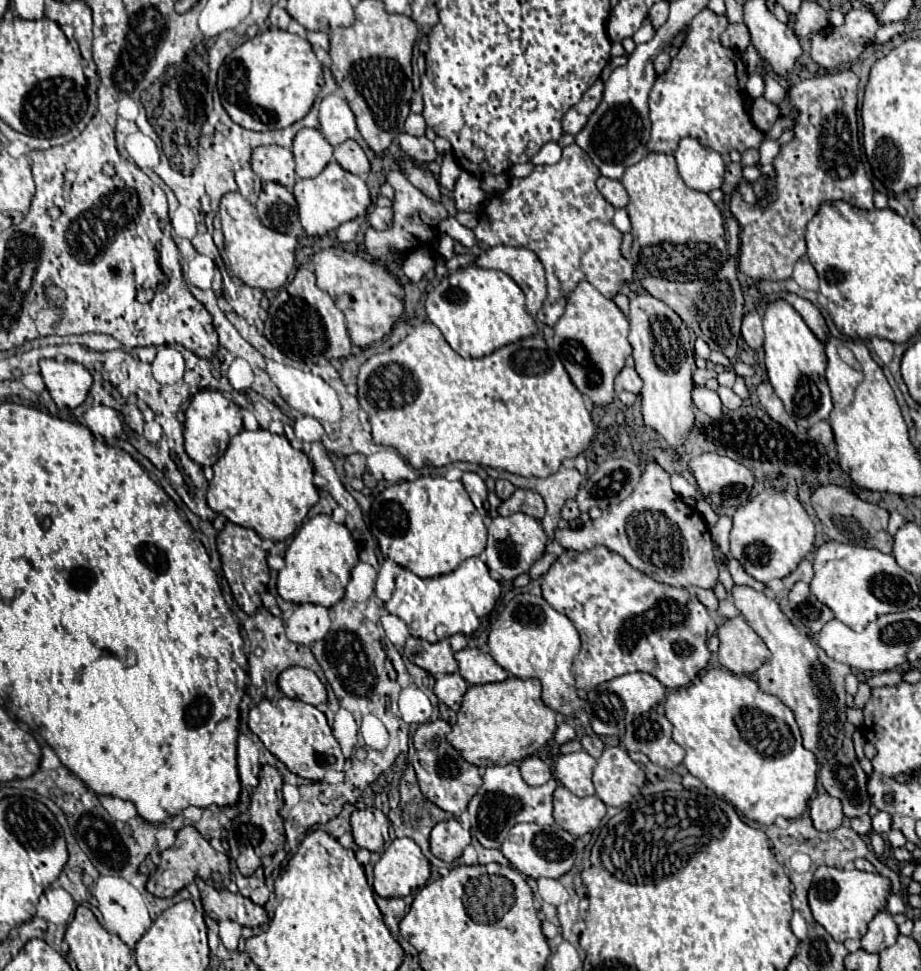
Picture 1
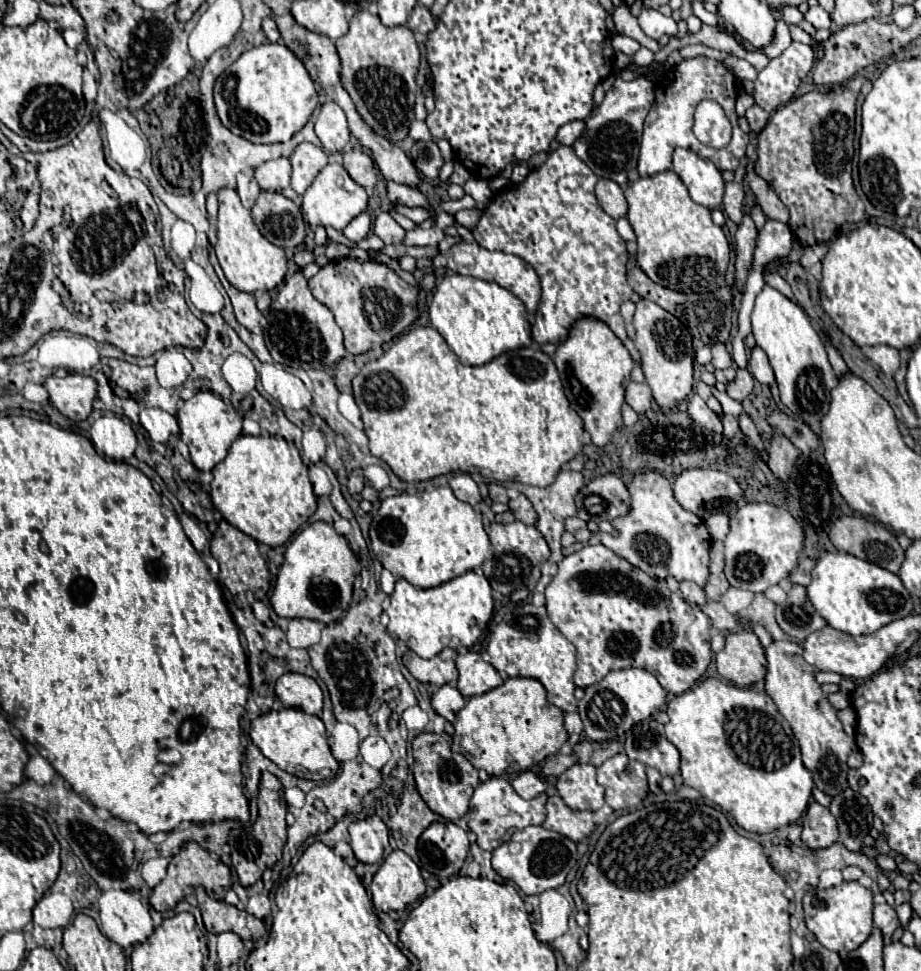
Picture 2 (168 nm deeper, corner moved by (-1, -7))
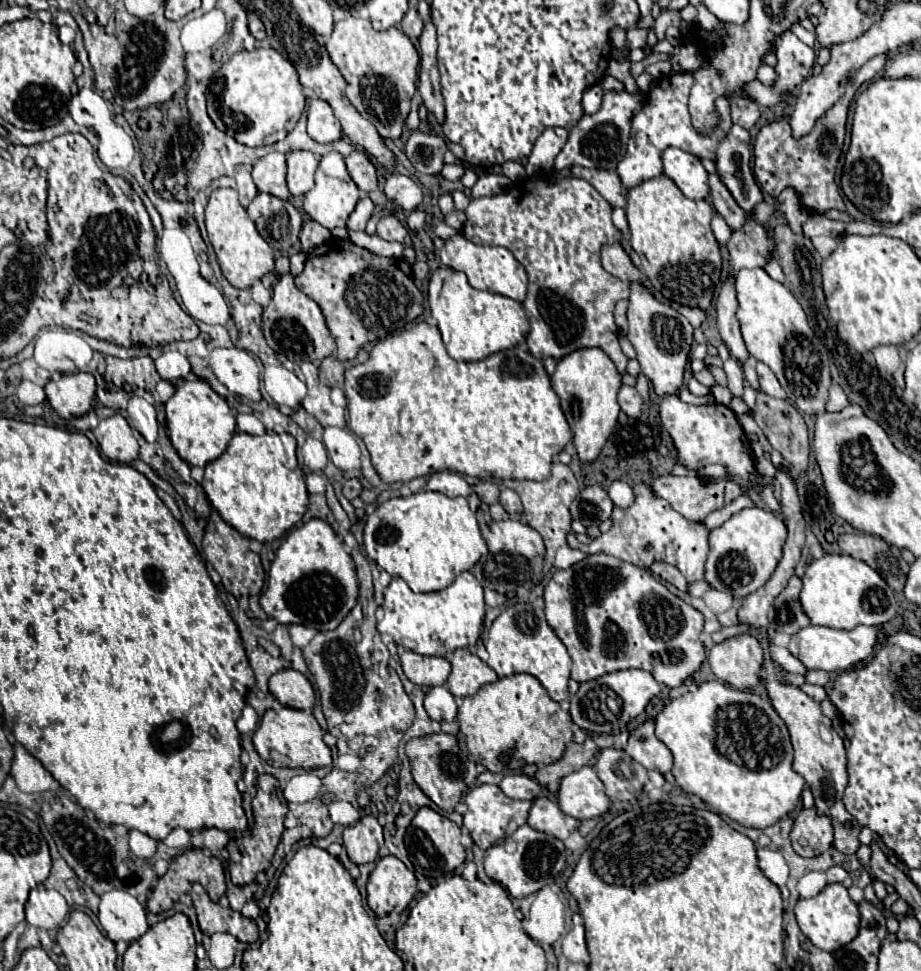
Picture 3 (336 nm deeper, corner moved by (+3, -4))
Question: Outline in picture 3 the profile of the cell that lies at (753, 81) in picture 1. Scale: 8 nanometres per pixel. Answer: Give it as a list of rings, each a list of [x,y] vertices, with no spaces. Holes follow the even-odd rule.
[[[786,31],[774,49],[778,63],[774,67],[776,81],[774,89],[778,93],[794,91],[810,73],[816,61],[816,53],[812,47],[804,45],[792,31]]]

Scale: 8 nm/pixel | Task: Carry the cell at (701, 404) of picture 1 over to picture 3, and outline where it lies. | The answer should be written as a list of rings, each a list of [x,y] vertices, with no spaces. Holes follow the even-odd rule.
[[[668,395],[660,403],[660,417],[664,427],[670,431],[674,445],[678,447],[678,459],[690,469],[700,469],[708,463],[722,463],[728,469],[728,479],[736,483],[748,483],[748,475],[754,471],[750,445],[744,441],[744,431],[736,415],[720,403],[712,405],[690,405],[678,395]]]

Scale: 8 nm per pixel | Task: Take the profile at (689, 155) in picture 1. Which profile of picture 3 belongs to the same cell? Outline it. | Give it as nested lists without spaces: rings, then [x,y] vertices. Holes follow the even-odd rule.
[[[668,147],[662,153],[662,161],[664,173],[688,199],[706,199],[710,195],[708,171],[696,155],[690,155],[678,147]]]

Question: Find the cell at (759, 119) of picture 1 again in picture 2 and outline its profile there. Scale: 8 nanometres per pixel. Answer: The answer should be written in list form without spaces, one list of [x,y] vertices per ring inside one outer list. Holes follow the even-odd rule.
[[[754,104],[752,108],[748,108],[748,112],[746,112],[746,120],[748,120],[752,132],[760,132],[766,126],[768,118],[770,118],[770,114],[766,110],[762,110],[758,104]]]

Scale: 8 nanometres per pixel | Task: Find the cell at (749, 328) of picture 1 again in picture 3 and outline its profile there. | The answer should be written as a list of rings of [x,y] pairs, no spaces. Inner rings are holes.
[[[764,363],[756,365],[756,373],[758,373],[758,381],[760,381],[760,391],[764,391],[770,397],[778,397],[778,399],[786,399],[784,389],[780,387],[776,375],[772,373],[770,367],[766,367]]]

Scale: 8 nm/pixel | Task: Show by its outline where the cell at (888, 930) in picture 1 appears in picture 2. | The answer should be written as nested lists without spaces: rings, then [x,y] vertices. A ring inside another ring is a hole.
[[[890,904],[876,906],[874,908],[874,926],[878,926],[884,932],[884,944],[890,944],[892,932],[900,926],[900,920],[898,920],[894,906],[890,906]]]

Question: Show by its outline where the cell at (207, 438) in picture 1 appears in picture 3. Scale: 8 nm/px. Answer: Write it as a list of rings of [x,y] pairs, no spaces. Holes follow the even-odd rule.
[[[206,381],[178,383],[176,393],[166,401],[164,407],[166,407],[168,437],[178,455],[188,465],[206,467],[206,463],[214,461],[218,455],[226,451],[226,445],[236,431],[236,413],[216,391],[212,391],[212,387]]]

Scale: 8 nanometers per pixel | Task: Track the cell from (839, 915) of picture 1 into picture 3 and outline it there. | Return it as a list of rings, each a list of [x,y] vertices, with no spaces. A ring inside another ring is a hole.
[[[832,883],[826,885],[824,891],[820,891],[814,897],[808,899],[800,899],[796,903],[796,919],[798,925],[802,929],[802,933],[818,947],[824,951],[836,951],[842,945],[850,943],[856,935],[858,935],[858,923],[860,923],[860,911],[858,911],[858,903],[854,903],[848,895],[848,889],[842,883]]]

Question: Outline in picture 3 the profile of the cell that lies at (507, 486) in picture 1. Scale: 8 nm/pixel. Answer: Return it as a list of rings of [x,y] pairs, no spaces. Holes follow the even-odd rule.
[[[480,481],[474,485],[474,493],[488,505],[496,503],[498,497],[500,497],[500,487],[496,483],[490,483],[490,481]]]

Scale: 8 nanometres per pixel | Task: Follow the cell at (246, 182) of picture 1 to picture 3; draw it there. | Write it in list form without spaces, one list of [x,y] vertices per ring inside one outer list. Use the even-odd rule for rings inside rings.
[[[242,165],[242,167],[236,167],[234,179],[236,179],[236,191],[238,191],[238,195],[240,195],[240,203],[242,203],[244,207],[248,207],[250,201],[252,201],[252,199],[256,197],[256,193],[258,193],[258,189],[256,189],[252,177],[250,177],[250,169],[244,167],[244,165]]]

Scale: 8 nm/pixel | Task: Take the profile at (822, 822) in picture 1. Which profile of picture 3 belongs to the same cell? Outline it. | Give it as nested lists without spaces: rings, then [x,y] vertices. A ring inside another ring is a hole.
[[[816,807],[802,809],[790,833],[792,847],[802,857],[822,855],[832,847],[832,823],[828,815],[818,815]]]

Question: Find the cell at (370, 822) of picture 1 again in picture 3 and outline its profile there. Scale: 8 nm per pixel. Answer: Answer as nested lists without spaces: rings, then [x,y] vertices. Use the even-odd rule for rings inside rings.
[[[362,821],[344,829],[344,847],[350,861],[354,861],[356,865],[372,863],[378,859],[378,841]]]

